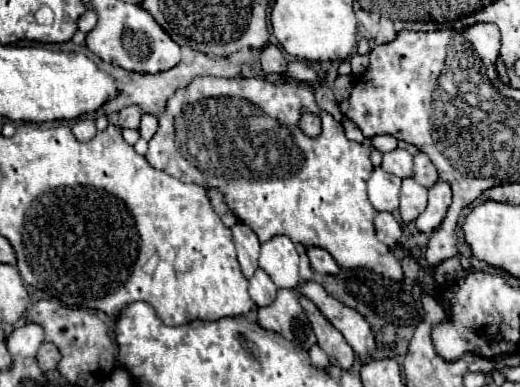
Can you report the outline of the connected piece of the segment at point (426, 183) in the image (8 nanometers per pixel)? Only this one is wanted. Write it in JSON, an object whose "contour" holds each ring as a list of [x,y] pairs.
{"contour":[[[416,153],[414,155],[414,179],[422,187],[432,187],[438,181],[436,167],[432,165],[432,161],[424,153]]]}

